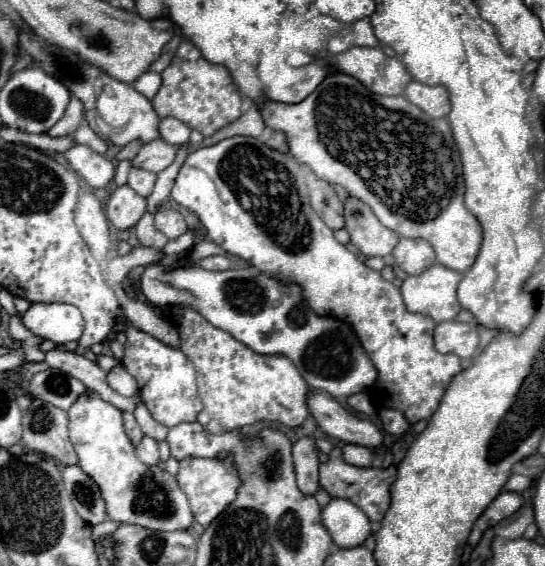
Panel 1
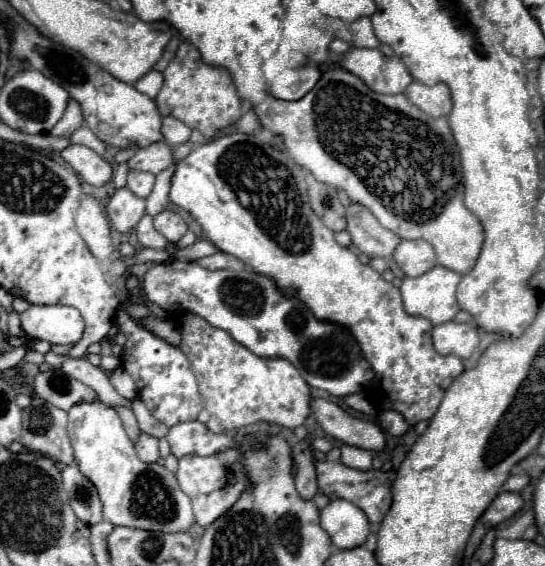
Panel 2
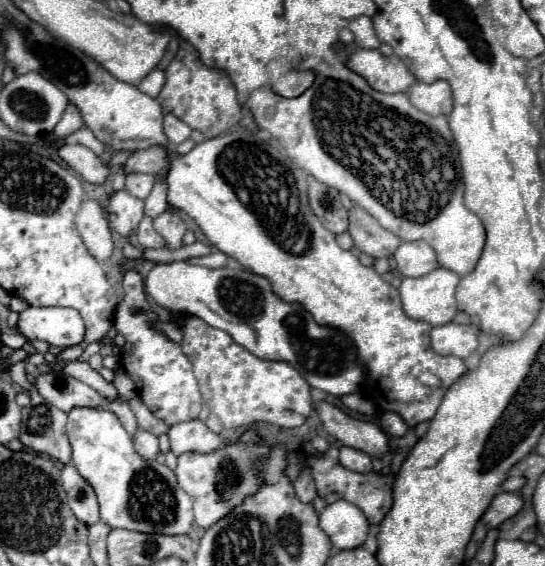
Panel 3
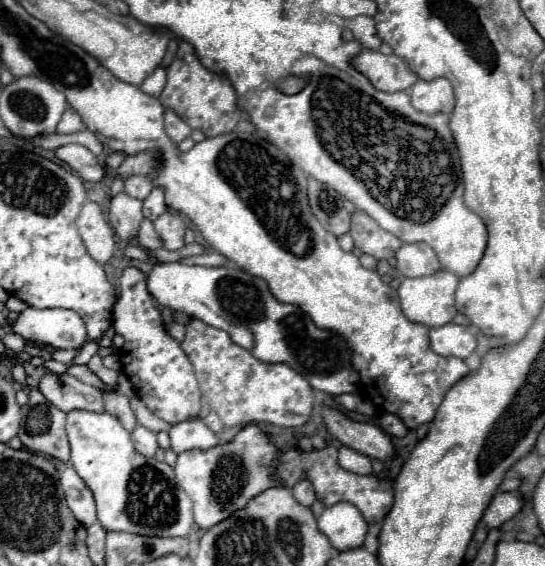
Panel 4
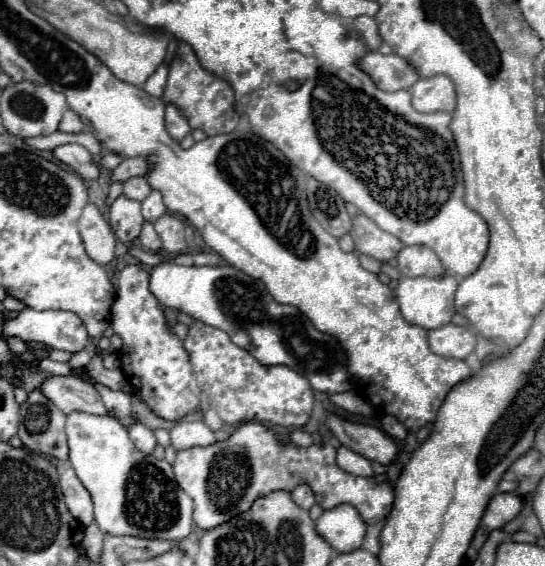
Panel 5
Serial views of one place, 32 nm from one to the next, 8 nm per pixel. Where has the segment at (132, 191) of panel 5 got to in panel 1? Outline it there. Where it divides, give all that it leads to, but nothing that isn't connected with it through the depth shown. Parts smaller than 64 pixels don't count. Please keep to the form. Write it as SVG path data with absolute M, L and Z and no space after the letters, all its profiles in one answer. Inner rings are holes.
M132 168L130 174L128 174L128 186L140 194L140 196L150 196L152 188L154 188L154 182L156 182L156 174L154 172L144 172L140 168Z

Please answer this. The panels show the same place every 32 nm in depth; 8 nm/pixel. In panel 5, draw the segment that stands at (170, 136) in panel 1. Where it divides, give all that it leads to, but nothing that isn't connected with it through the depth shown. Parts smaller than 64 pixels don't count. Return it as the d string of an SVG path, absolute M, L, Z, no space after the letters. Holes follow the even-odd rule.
M166 104L166 130L174 140L182 140L190 132L188 120L174 104Z

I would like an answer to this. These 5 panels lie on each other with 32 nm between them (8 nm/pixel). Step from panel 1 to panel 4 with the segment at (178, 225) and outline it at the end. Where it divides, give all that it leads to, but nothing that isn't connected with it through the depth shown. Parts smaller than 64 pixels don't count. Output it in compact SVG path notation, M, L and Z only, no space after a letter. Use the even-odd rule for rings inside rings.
M164 212L158 220L154 220L154 228L160 234L166 250L180 250L186 246L184 242L184 222L176 212Z

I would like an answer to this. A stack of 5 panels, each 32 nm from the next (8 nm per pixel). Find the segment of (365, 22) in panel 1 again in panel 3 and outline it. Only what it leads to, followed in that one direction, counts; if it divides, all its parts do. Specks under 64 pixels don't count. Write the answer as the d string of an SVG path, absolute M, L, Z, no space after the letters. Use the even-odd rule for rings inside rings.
M358 16L354 20L348 22L348 28L352 30L354 34L354 42L360 46L360 48L380 48L380 40L374 32L374 24L372 24L372 18L368 16Z

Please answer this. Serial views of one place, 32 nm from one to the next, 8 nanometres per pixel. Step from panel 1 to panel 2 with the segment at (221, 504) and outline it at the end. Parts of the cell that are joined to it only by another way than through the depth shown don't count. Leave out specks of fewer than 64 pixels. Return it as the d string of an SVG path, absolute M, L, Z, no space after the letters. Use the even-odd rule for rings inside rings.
M234 446L234 448L226 448L222 452L216 452L212 456L188 454L178 460L176 478L178 478L180 488L184 488L184 492L190 496L192 508L194 508L194 518L200 526L206 528L214 520L224 516L238 502L238 498L252 486L252 480L242 462L244 456L246 456L246 452L238 446Z

